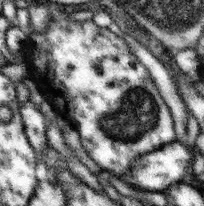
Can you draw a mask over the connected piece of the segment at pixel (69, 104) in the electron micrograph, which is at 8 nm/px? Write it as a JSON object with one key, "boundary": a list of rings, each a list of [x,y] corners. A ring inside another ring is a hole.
{"boundary":[[[51,17],[43,32],[30,32],[27,36],[26,43],[21,47],[23,57],[29,67],[29,76],[37,85],[38,89],[44,93],[44,97],[49,103],[63,116],[69,118],[72,125],[78,131],[81,138],[83,148],[89,153],[89,156],[99,165],[100,169],[108,172],[114,172],[118,177],[129,174],[131,165],[144,154],[156,151],[167,143],[172,143],[176,140],[173,117],[171,116],[170,108],[162,99],[158,88],[151,80],[149,71],[138,61],[138,58],[129,50],[129,45],[122,37],[117,36],[108,28],[96,25],[92,20],[77,21],[71,18],[60,19],[60,17]]]}

